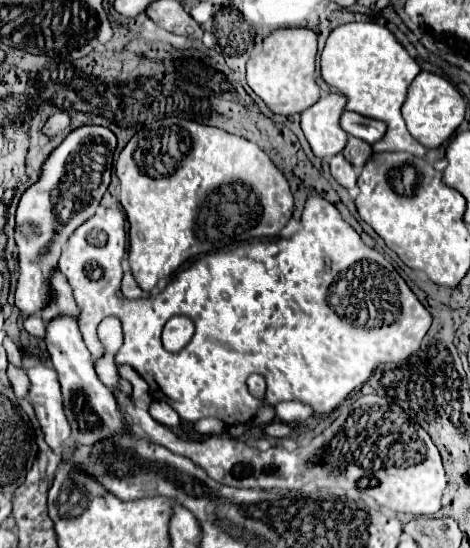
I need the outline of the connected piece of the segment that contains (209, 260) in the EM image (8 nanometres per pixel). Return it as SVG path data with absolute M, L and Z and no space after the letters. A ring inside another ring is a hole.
M311 196L307 202L305 202L305 210L303 210L303 228L291 236L291 238L277 238L277 240L260 240L253 239L243 244L237 244L229 248L223 248L223 250L216 250L210 252L210 254L204 254L195 259L195 262L183 270L179 270L173 280L167 284L165 288L165 298L163 298L163 292L157 294L155 298L137 298L137 300L129 300L121 294L121 278L123 278L123 268L121 268L121 260L123 260L123 254L125 254L125 244L127 244L127 232L125 232L125 214L119 212L119 210L101 210L97 212L93 218L89 218L85 224L81 224L73 234L71 238L67 240L67 246L59 258L59 270L61 274L65 274L69 286L73 288L73 296L81 308L81 318L79 318L79 330L81 330L82 338L91 353L94 360L101 358L104 354L104 348L100 343L97 336L97 326L99 326L99 320L107 318L107 316L115 316L121 320L121 326L123 326L123 346L119 348L119 352L115 354L115 362L117 366L121 364L129 364L133 366L141 378L145 378L145 382L149 384L149 392L155 400L165 400L169 402L169 406L181 416L181 420L185 422L197 422L201 418L217 418L221 420L225 426L233 426L233 424L245 424L253 418L253 414L257 412L259 408L259 400L253 398L249 394L249 388L247 388L247 378L251 374L261 374L265 380L267 380L267 398L269 398L269 404L279 404L283 400L301 400L301 402L307 402L313 406L315 412L323 414L323 412L331 412L335 410L357 386L361 386L369 376L371 372L375 370L375 366L379 364L385 364L385 362L401 362L405 358L409 358L413 352L419 350L419 344L423 340L423 336L427 334L429 326L431 326L431 314L427 312L427 308L417 300L417 296L411 292L411 288L403 282L403 278L397 274L397 270L391 266L391 262L379 254L377 250L373 248L367 248L359 234L341 218L339 210L327 202L325 198L321 196ZM329 288L335 288L335 308L331 306L329 302ZM177 314L185 314L193 320L195 324L195 334L191 338L191 342L179 350L179 352L167 352L161 344L161 328L167 324L167 320L171 316L177 316Z

